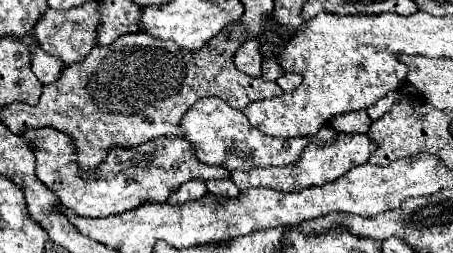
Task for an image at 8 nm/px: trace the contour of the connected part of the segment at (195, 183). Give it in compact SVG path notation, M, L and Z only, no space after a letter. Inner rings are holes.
M191 179L187 183L183 183L171 197L169 197L169 203L171 205L183 205L187 201L195 201L199 197L207 195L207 187L205 187L205 181L199 181L199 179Z

